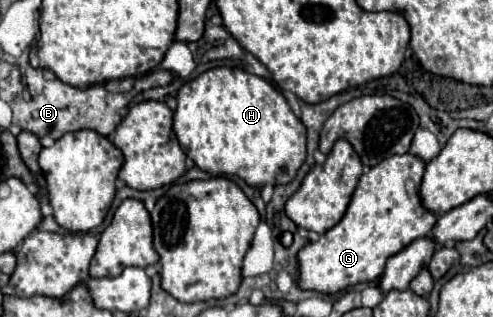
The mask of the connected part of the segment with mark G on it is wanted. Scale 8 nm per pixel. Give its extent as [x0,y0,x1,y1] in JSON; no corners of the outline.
[297,156,437,294]

